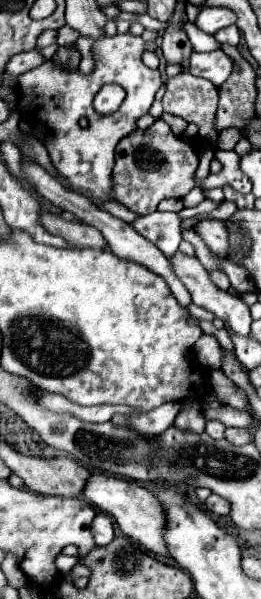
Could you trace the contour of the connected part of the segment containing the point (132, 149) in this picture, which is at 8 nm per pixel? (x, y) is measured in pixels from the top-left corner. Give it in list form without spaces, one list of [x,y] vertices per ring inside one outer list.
[[[156,120],[148,130],[134,130],[116,146],[116,166],[112,172],[112,198],[134,214],[150,214],[164,198],[182,198],[194,188],[194,172],[200,154],[196,142],[174,136],[164,120]]]

